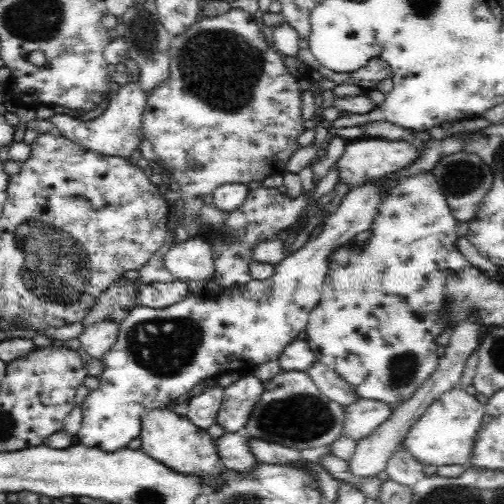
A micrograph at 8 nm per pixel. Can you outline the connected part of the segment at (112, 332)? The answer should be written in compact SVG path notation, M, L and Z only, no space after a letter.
M102 322L84 330L78 340L90 358L102 359L117 339L118 325Z

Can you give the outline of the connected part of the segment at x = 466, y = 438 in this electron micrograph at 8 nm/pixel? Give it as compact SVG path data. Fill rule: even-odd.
M463 388L448 390L413 422L401 440L401 448L422 465L467 466L469 450L484 411L484 405L478 403L475 396L471 396Z

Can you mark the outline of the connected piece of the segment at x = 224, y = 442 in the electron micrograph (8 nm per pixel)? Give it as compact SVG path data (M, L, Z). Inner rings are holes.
M238 431L225 432L222 436L213 439L219 466L222 466L223 470L240 471L241 473L251 469L258 461L246 446L247 438L246 432Z

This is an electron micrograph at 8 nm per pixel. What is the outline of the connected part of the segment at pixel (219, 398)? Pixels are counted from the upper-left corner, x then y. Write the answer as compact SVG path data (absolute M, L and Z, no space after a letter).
M216 386L202 392L188 401L187 417L198 428L208 430L212 424L216 424L218 412L223 401L224 389Z

